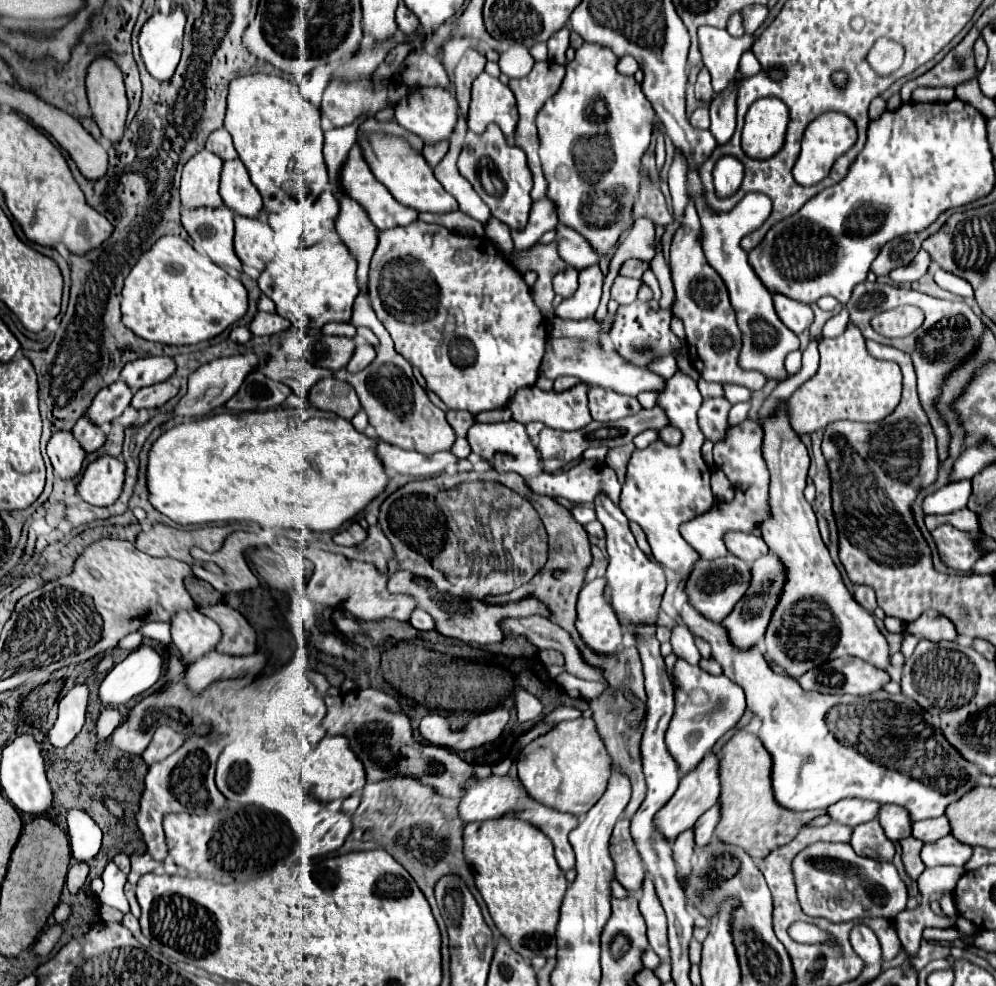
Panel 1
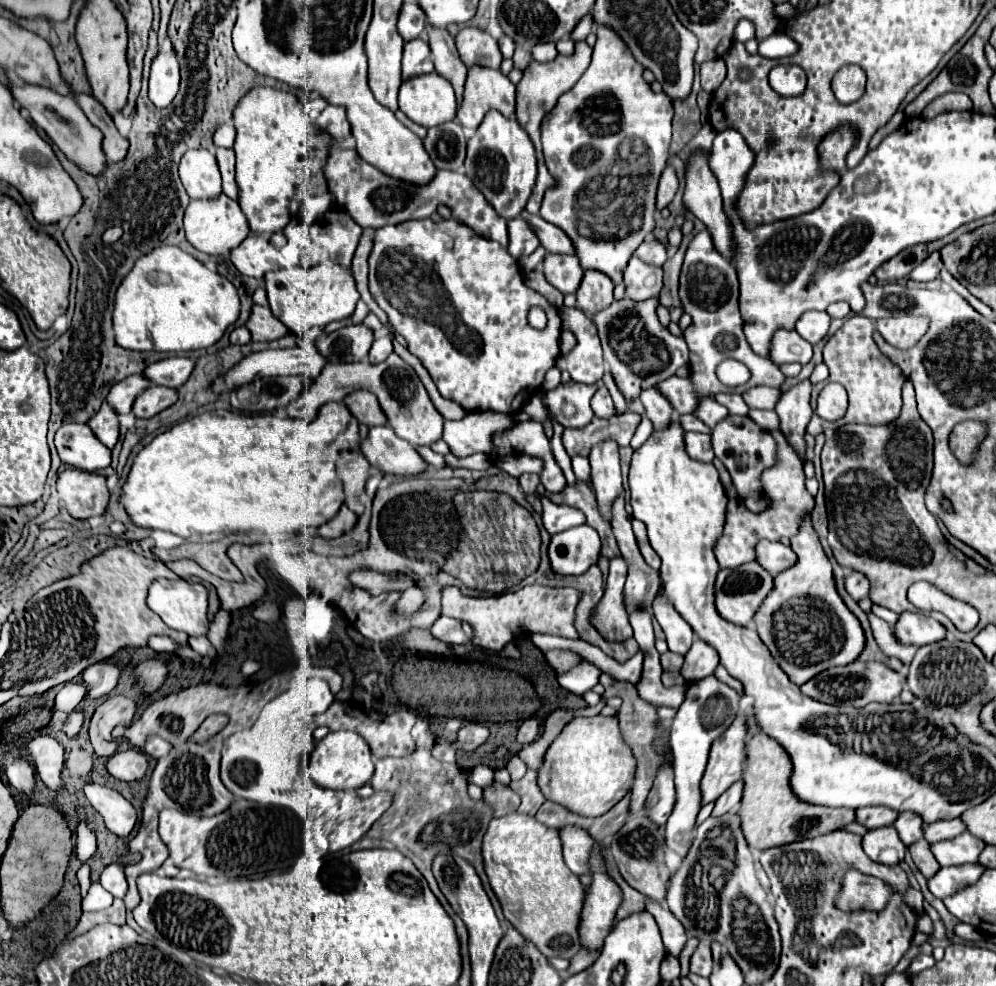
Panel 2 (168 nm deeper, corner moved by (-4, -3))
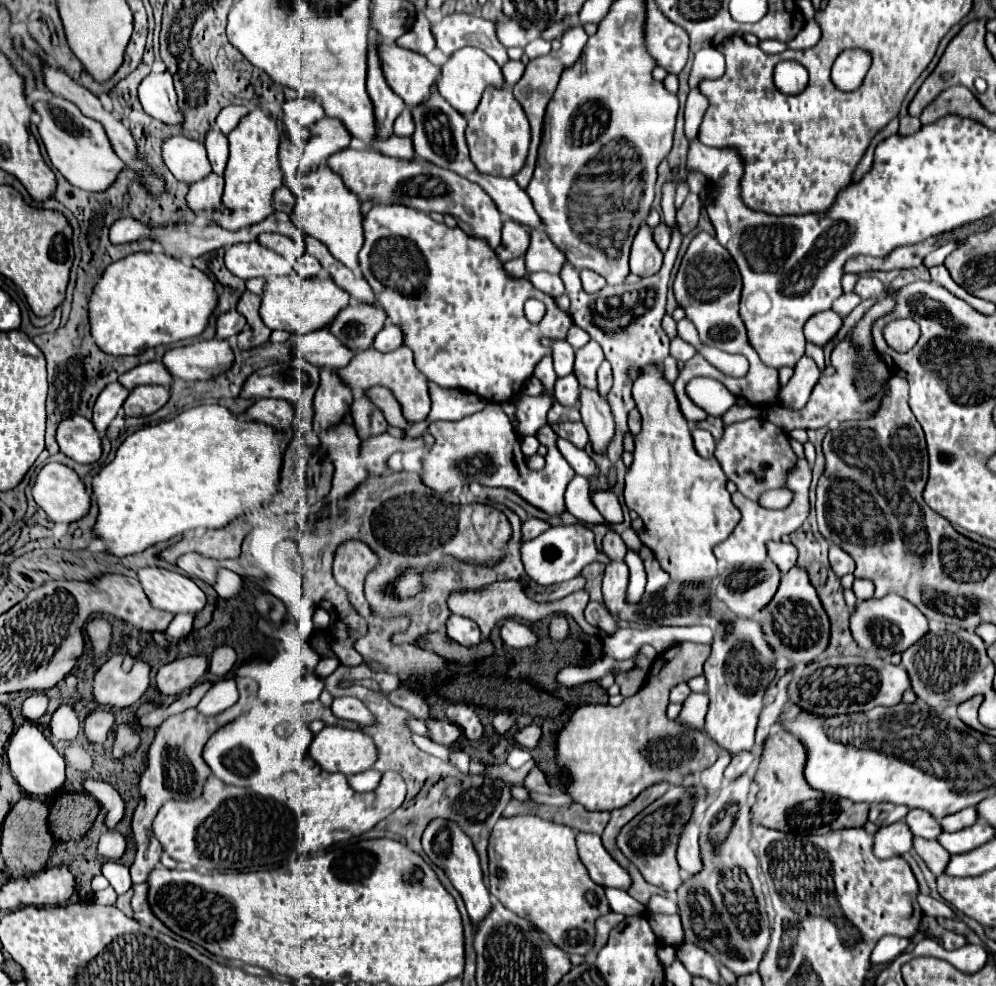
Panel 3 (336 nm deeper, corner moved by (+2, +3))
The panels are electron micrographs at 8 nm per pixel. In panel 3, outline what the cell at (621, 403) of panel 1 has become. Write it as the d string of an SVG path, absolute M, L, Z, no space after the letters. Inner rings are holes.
M604 360L604 362L602 362L602 366L598 368L598 392L600 392L602 396L606 396L606 394L608 394L608 390L612 388L612 384L612 368L610 368L610 362L608 362L608 360Z

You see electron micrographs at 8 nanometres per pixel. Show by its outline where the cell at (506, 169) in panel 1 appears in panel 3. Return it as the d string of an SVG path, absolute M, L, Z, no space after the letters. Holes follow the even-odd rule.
M488 86L484 92L478 108L468 118L466 128L466 142L470 148L472 162L482 174L492 176L506 176L512 178L526 162L528 156L528 144L530 144L530 124L528 118L520 106L520 102L514 98L512 90L506 86L494 88Z

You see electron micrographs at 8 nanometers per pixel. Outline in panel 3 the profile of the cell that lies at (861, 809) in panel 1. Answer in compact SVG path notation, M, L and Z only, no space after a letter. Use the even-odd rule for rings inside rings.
M872 804L870 810L870 822L878 826L888 826L892 822L900 822L908 814L908 806L898 806L898 804Z

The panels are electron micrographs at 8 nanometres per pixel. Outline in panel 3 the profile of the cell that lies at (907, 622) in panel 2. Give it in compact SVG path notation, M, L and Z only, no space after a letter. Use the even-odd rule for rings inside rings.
M888 594L884 598L870 598L870 600L858 600L856 608L850 612L850 632L856 644L862 648L862 652L888 658L896 652L904 652L914 642L918 642L928 632L928 620L924 614L910 604L908 600Z

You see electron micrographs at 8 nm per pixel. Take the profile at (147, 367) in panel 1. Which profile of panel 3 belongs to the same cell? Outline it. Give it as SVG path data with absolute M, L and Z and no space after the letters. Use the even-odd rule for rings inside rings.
M200 340L190 346L172 348L164 354L162 362L174 378L182 380L208 380L222 374L232 366L232 348L228 340Z

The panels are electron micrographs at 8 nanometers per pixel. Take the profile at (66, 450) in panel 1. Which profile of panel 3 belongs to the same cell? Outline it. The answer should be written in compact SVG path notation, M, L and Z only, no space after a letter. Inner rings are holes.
M76 416L60 422L56 440L60 444L60 452L80 464L92 464L102 454L102 438L88 418Z

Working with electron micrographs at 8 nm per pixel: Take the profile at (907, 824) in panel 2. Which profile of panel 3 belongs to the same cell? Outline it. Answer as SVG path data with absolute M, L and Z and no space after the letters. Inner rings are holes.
M910 810L908 816L904 818L906 824L910 826L910 830L914 832L914 836L922 836L922 838L938 838L942 834L940 830L940 822L924 812L924 810Z

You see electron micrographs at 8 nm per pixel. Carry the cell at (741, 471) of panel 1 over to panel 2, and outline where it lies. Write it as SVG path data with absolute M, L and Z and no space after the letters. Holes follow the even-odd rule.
M770 430L770 434L774 434L774 440L778 442L778 464L762 472L762 490L764 490L764 496L770 500L770 506L762 512L750 512L742 507L733 512L727 509L724 532L714 544L714 556L720 568L736 568L740 564L752 562L754 544L760 538L768 538L768 540L792 538L798 532L798 522L802 514L814 508L814 498L808 494L804 486L804 470L802 470L800 458L796 456L796 452L790 448L786 438L778 430Z

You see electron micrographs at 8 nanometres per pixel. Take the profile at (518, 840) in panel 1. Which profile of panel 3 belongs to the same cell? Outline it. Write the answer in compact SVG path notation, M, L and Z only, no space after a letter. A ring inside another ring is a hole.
M532 814L500 818L490 836L488 856L490 856L490 892L506 908L534 922L552 942L556 942L556 946L560 946L568 954L586 954L588 950L592 950L596 940L594 922L598 916L610 914L612 910L608 906L604 888L600 888L596 882L592 882L592 878L588 878L588 872L580 862L576 850L576 832L572 828L542 820Z

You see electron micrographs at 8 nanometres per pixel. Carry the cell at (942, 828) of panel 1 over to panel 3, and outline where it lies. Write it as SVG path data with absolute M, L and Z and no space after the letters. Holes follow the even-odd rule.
M964 808L964 810L960 810L956 814L950 814L950 816L940 820L940 824L946 832L958 832L962 828L968 828L968 826L976 824L976 822L978 822L976 808Z

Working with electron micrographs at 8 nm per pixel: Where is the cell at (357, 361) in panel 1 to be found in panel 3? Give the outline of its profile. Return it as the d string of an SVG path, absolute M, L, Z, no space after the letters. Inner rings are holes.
M388 324L384 326L376 340L374 340L374 348L380 350L380 352L390 352L390 350L396 350L404 344L404 332L400 330L400 326L394 326L394 324Z

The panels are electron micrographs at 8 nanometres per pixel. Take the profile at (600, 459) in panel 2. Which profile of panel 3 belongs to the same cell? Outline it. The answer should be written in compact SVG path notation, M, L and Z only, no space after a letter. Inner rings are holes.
M580 388L580 392L578 406L582 422L590 434L590 442L596 452L606 452L606 446L614 436L614 418L610 414L608 400L590 388Z

